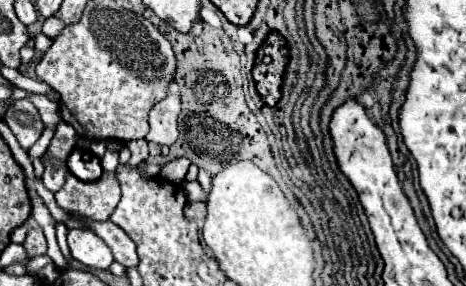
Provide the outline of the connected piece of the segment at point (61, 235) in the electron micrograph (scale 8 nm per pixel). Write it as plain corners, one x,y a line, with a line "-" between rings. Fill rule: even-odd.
58,224
56,226
56,238
58,238
58,246
60,246
60,250
62,250
62,254
64,254
64,260
66,262
70,262
70,250
68,250
68,244
66,244
66,234
68,234
68,228
64,226
64,224

